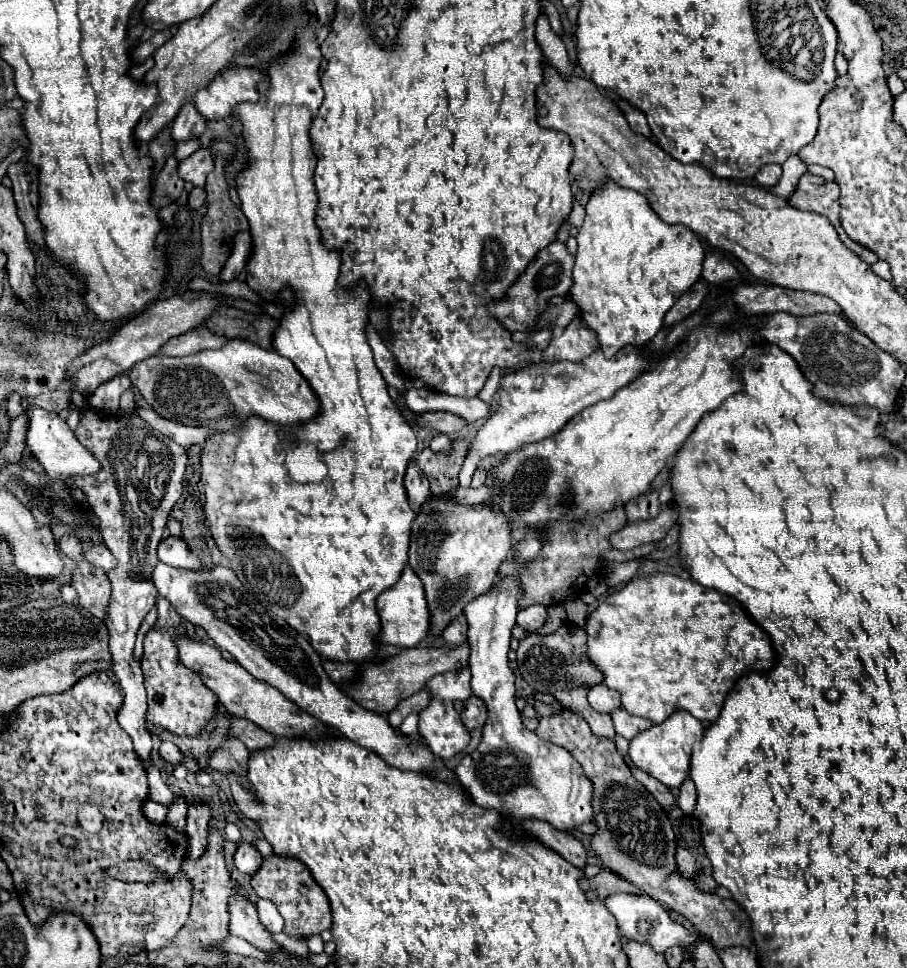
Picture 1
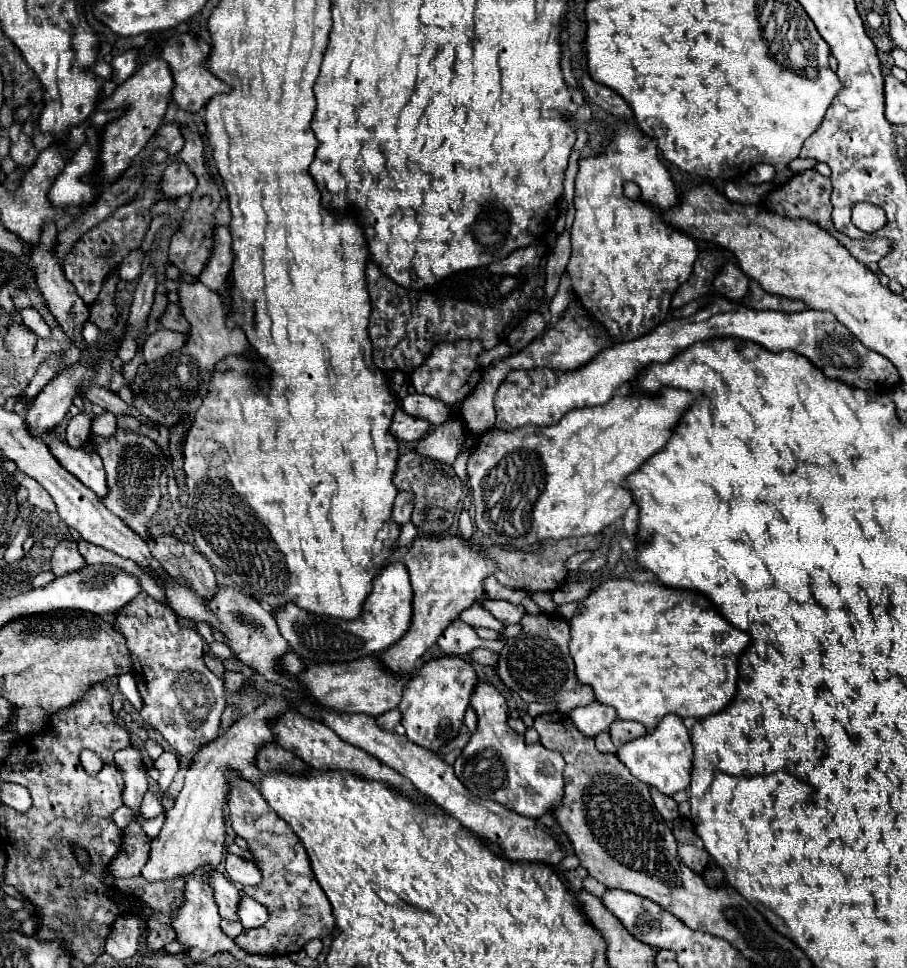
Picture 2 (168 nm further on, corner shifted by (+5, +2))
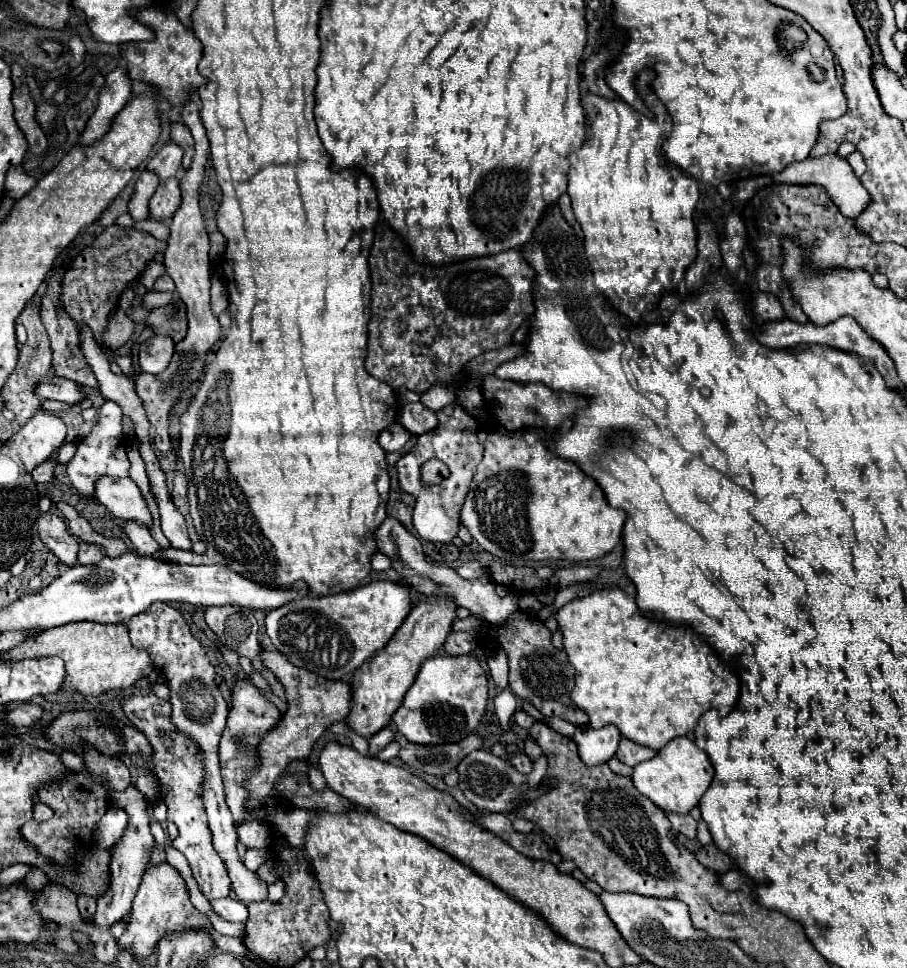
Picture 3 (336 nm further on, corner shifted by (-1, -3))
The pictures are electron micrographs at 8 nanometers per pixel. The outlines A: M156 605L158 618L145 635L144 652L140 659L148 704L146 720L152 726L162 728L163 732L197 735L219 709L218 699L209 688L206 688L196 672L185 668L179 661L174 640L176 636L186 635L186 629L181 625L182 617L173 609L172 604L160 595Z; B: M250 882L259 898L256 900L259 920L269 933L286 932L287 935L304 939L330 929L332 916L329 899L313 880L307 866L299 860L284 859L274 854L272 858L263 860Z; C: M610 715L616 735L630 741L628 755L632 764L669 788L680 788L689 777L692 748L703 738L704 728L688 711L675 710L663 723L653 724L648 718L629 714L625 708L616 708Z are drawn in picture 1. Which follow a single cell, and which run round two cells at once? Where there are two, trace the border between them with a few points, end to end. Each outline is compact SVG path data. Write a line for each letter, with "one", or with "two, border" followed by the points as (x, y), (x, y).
A: one
B: two, border (259, 899), (268, 899), (276, 908), (284, 922), (283, 931)
C: two, border (654, 724), (641, 731), (630, 741)

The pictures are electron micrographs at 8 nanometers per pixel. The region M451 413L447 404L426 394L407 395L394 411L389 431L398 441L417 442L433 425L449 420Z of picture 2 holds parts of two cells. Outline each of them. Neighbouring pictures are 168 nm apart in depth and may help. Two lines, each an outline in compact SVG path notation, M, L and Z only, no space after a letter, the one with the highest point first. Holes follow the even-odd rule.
M412 394L400 401L399 407L412 418L427 420L430 424L440 425L451 417L451 409L447 404L430 398L426 394Z
M399 407L394 411L389 431L398 441L417 442L425 436L432 427L433 424L430 424L427 420L412 418L411 415L404 413Z

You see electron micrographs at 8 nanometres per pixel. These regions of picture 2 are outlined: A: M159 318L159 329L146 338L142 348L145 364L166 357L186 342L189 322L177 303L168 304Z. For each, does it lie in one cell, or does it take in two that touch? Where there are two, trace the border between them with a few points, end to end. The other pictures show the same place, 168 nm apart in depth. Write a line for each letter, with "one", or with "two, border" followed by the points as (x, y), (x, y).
A: two, border (160, 326), (173, 330), (186, 335)

